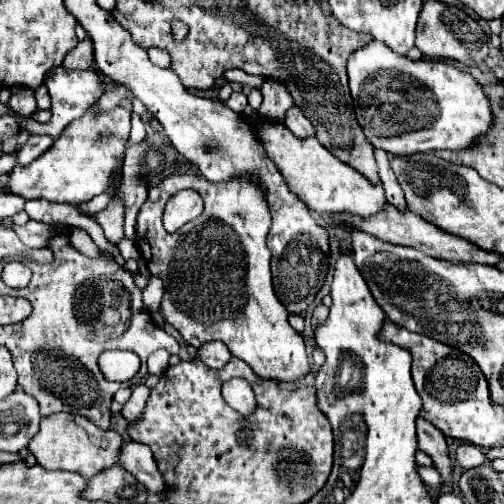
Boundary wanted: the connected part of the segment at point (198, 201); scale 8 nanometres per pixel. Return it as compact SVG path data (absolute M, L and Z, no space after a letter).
M182 190L178 194L174 194L168 204L166 204L166 212L164 212L164 228L166 232L176 232L178 228L182 228L186 222L196 220L202 214L202 198L198 192L194 190Z

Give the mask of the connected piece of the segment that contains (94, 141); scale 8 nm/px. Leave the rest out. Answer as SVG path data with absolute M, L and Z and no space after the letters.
M116 106L112 110L104 110L100 114L88 114L86 112L82 118L70 122L64 128L64 132L60 134L60 138L54 140L52 148L46 150L38 160L34 160L28 166L16 166L8 178L8 184L4 186L4 192L22 196L26 200L44 198L50 202L66 202L66 204L82 204L82 202L88 202L94 196L102 194L112 184L108 174L122 168L125 146L130 134L130 116L132 116L132 110L122 108L122 106Z

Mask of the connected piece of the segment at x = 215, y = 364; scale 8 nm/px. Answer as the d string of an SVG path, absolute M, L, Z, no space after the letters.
M208 342L198 350L198 358L202 362L206 362L206 366L210 366L210 368L224 368L232 356L230 356L230 350L226 348L226 344Z

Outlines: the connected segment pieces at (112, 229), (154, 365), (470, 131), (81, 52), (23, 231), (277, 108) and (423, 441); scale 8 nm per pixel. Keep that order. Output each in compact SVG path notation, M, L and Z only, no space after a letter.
M112 200L108 204L106 210L102 210L100 214L94 216L94 220L104 228L104 234L110 242L118 242L124 238L124 232L122 232L122 200Z
M156 350L154 354L150 354L148 372L160 376L168 368L168 358L170 358L170 352L166 352L166 350Z
M372 40L368 46L356 50L348 60L350 92L354 110L366 138L374 148L386 150L390 156L404 156L412 152L434 152L434 150L462 150L474 148L478 138L492 128L494 114L490 98L482 92L482 86L468 72L458 70L442 60L410 60L390 50L386 44Z
M90 38L82 40L62 62L62 68L76 70L76 68L92 68L94 66L94 50Z
M30 220L26 226L14 226L18 238L26 248L42 248L48 242L48 226L36 220Z
M268 80L262 88L264 102L260 108L260 116L266 120L284 120L286 108L290 108L294 102L290 100L290 92L286 92L284 84L278 84L278 80Z
M418 416L416 420L416 434L418 434L418 448L422 452L426 452L428 456L432 456L438 472L444 476L446 484L442 488L442 494L450 492L452 490L452 482L450 482L450 472L452 472L452 462L450 462L450 456L448 456L448 444L446 444L446 438L442 436L442 432L430 424L428 420L422 420Z

